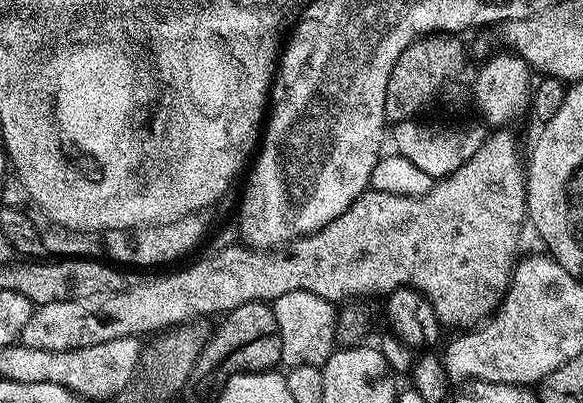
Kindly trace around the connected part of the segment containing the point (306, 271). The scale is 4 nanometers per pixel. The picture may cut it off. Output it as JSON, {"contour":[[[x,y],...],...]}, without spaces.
{"contour":[[[503,127],[488,132],[487,138],[481,143],[481,147],[477,147],[477,151],[473,151],[470,159],[465,163],[461,163],[461,167],[457,167],[457,171],[453,171],[447,177],[438,178],[432,184],[430,191],[425,195],[406,197],[405,195],[382,193],[376,189],[368,188],[367,192],[362,193],[348,209],[341,215],[337,215],[337,219],[329,222],[324,229],[318,229],[317,232],[312,233],[309,237],[300,237],[298,241],[292,241],[290,245],[283,246],[278,252],[256,251],[242,243],[236,243],[236,245],[227,245],[224,249],[219,249],[216,253],[211,253],[208,257],[201,258],[200,261],[193,262],[188,269],[179,269],[176,273],[167,273],[164,277],[153,278],[152,281],[147,281],[147,279],[140,280],[138,285],[130,285],[129,288],[120,293],[107,293],[104,297],[90,297],[89,299],[73,299],[72,301],[62,301],[61,303],[36,305],[32,308],[29,315],[29,323],[25,323],[25,331],[21,331],[19,341],[29,347],[37,347],[37,351],[73,351],[77,347],[93,347],[93,343],[109,343],[109,339],[121,339],[122,337],[142,338],[144,336],[143,333],[158,335],[166,330],[194,322],[196,319],[203,319],[199,317],[209,313],[226,315],[231,310],[241,307],[250,301],[274,303],[281,295],[285,295],[289,291],[297,291],[298,289],[321,295],[326,301],[332,303],[343,303],[348,299],[367,299],[363,297],[380,296],[379,298],[382,298],[384,295],[392,293],[395,289],[415,289],[421,295],[425,295],[425,299],[429,299],[440,326],[447,328],[448,325],[449,328],[455,329],[451,331],[474,330],[476,327],[482,326],[494,314],[495,310],[502,305],[504,297],[507,296],[507,289],[511,285],[511,274],[515,272],[517,258],[520,256],[519,236],[523,233],[523,221],[525,225],[525,218],[527,217],[525,165],[521,157],[519,161],[519,149],[515,146],[514,137],[507,132],[509,131]]]}

